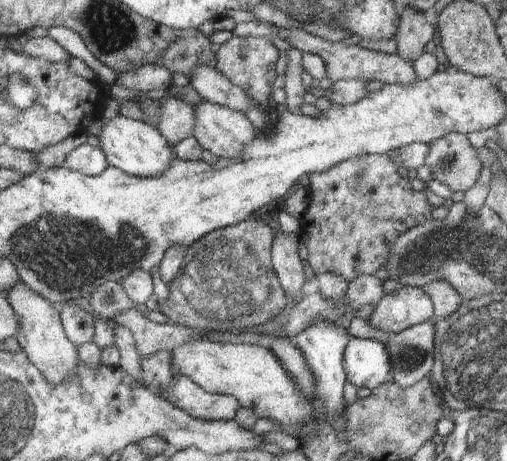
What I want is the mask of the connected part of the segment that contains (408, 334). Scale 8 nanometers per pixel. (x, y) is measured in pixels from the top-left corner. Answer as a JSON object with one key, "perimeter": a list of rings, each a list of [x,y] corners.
{"perimeter":[[[367,313],[364,315],[356,314],[350,320],[347,328],[350,337],[363,339],[374,339],[381,342],[388,350],[389,359],[392,367],[392,380],[401,388],[411,387],[420,382],[424,377],[429,377],[433,369],[434,360],[434,341],[435,341],[435,320],[430,319],[416,326],[404,329],[397,333],[384,333],[378,329],[373,329],[369,323]]]}

